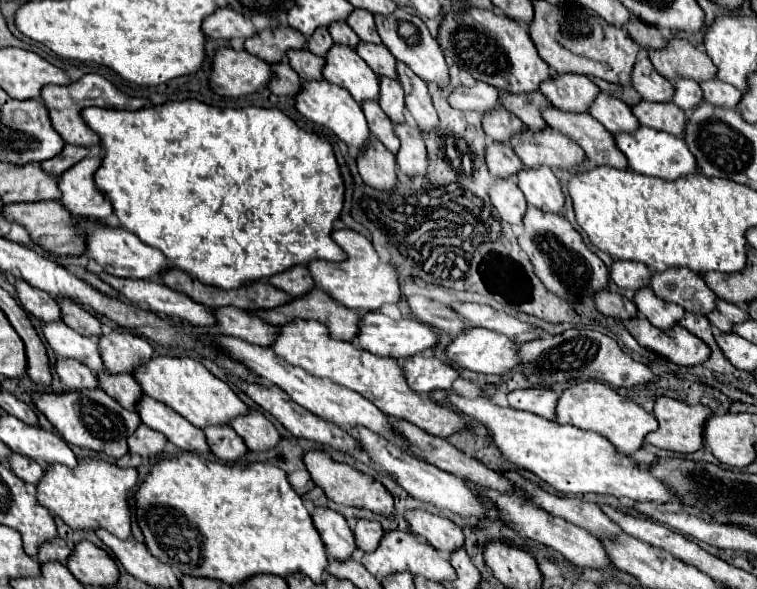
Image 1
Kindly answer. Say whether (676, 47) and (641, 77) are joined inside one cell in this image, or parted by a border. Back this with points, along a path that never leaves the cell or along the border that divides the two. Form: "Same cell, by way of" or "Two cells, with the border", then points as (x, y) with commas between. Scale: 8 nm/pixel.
Two cells, with the border (644, 49), (648, 59), (654, 65), (654, 69), (662, 77), (673, 82)

